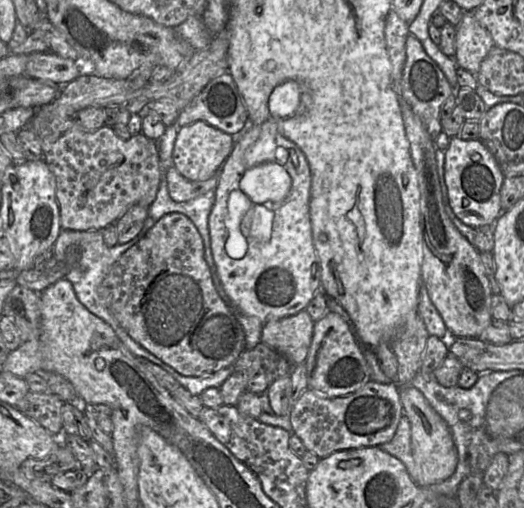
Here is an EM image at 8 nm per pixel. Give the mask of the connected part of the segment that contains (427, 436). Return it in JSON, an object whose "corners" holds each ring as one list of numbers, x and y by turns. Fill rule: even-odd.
{"corners":[[412,386,398,388,403,416,409,420,411,428,411,450,416,465,416,478,413,480,420,487,442,482,455,472,458,463,451,430,418,389]]}

